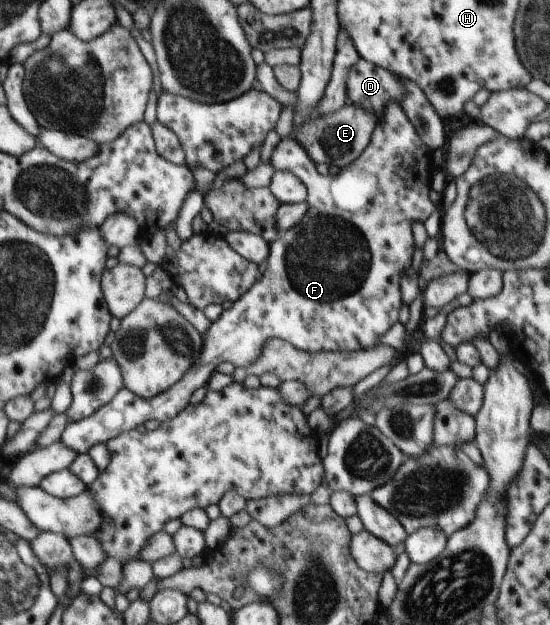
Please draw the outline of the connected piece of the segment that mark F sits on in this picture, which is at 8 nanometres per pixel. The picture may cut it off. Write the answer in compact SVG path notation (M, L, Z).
M394 101L386 106L384 117L376 124L371 142L363 154L349 166L343 167L337 176L320 174L314 160L293 136L281 138L271 154L270 163L276 170L296 174L305 183L308 190L307 214L299 224L284 231L277 241L270 243L265 273L245 294L226 305L221 316L211 323L202 335L202 347L195 364L176 383L150 399L138 397L123 388L109 404L91 416L68 423L59 441L74 453L88 453L97 443L105 445L108 440L137 428L139 424L145 424L147 420L164 423L175 418L189 404L191 394L207 384L221 363L248 368L261 354L265 341L273 337L282 338L298 349L309 352L351 352L375 346L378 338L399 320L399 309L403 304L400 280L404 270L412 264L416 249L411 226L417 220L424 222L436 210L429 199L431 178L436 169L431 150L422 144L401 106Z

